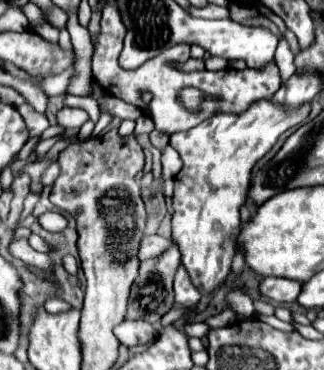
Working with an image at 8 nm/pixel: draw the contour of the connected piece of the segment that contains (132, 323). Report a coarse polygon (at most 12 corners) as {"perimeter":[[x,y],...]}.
{"perimeter":[[124,320],[114,336],[126,348],[152,340],[154,328],[144,320]]}

